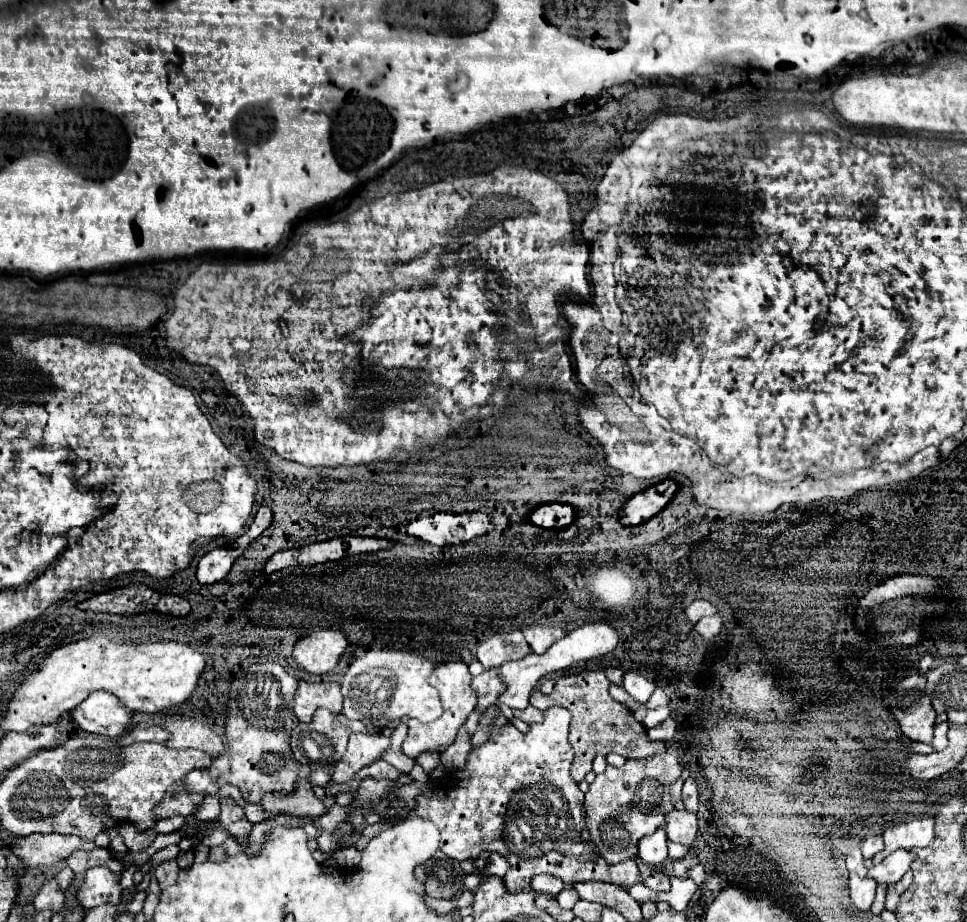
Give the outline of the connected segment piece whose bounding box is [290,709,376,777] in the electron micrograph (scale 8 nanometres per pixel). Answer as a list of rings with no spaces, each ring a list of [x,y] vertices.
[[[318,709],[312,717],[312,723],[298,724],[291,733],[290,746],[294,757],[304,763],[304,765],[310,765],[312,769],[312,763],[316,767],[316,773],[326,773],[326,777],[330,777],[330,773],[334,771],[334,765],[336,761],[340,761],[340,757],[344,755],[344,749],[346,749],[346,743],[348,743],[348,737],[352,733],[376,733],[374,727],[366,727],[364,723],[360,721],[350,721],[348,717],[344,717],[342,713],[335,715],[330,713],[328,709]]]

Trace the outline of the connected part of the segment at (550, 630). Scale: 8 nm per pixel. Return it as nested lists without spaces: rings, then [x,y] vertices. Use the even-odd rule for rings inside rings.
[[[532,625],[522,629],[522,633],[534,653],[544,653],[546,649],[550,649],[552,643],[556,643],[560,637],[566,635],[560,627],[548,627],[548,625]]]

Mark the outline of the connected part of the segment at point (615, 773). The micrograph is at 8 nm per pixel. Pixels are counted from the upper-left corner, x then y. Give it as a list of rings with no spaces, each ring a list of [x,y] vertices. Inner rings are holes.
[[[660,753],[660,755],[652,755],[648,759],[628,759],[622,769],[608,765],[604,773],[596,775],[596,779],[590,785],[590,789],[586,791],[586,799],[584,799],[586,825],[588,825],[594,845],[598,847],[598,851],[602,855],[608,855],[610,865],[616,865],[624,859],[636,859],[638,857],[638,841],[644,835],[650,835],[658,827],[664,825],[664,817],[674,809],[670,787],[680,777],[680,773],[682,773],[682,767],[676,761],[676,757],[672,757],[670,753]]]

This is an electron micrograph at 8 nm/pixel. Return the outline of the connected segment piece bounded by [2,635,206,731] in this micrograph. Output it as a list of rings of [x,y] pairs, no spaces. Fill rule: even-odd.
[[[94,635],[82,641],[68,643],[56,649],[42,665],[42,669],[34,671],[24,679],[24,683],[16,689],[14,699],[6,707],[2,717],[4,731],[26,731],[32,725],[54,723],[60,715],[70,713],[94,691],[110,691],[114,693],[128,709],[144,711],[144,713],[158,713],[162,709],[174,707],[184,703],[196,689],[198,677],[206,667],[206,655],[198,651],[196,645],[182,643],[182,641],[152,641],[152,643],[130,643],[130,641],[114,641],[106,635]]]

